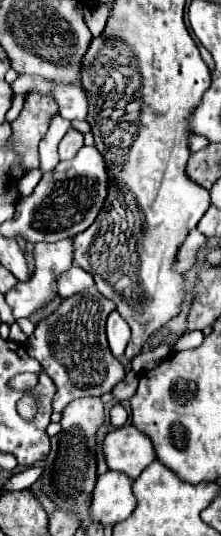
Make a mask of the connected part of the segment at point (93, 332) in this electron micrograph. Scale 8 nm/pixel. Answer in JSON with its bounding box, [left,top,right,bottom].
[25,287,123,411]

